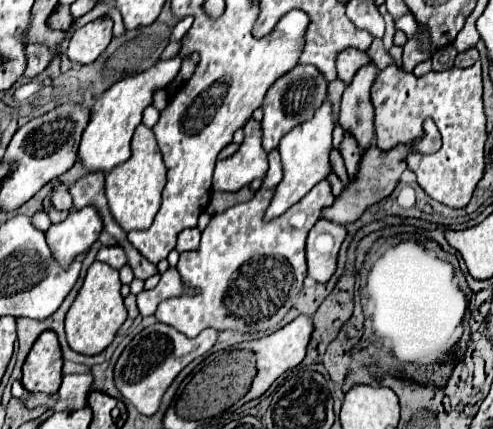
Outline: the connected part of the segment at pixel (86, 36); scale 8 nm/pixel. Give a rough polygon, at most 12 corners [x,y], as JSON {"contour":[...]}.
{"contour":[[106,17],[76,29],[66,55],[90,65],[112,39]]}

